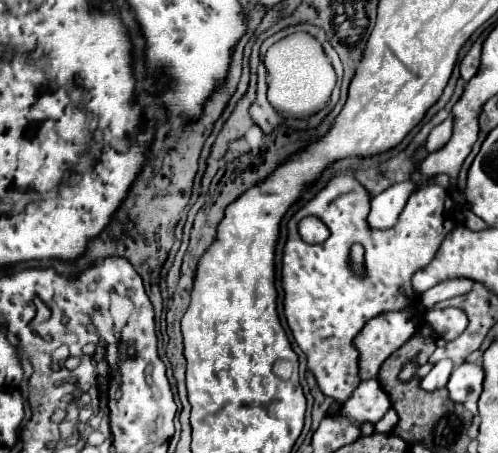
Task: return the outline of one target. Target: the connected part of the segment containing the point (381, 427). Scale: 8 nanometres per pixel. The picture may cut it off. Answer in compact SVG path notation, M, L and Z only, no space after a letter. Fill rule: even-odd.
M390 409L390 411L388 411L388 413L374 425L374 429L376 429L378 433L392 433L396 421L398 421L398 415L396 415L394 409Z

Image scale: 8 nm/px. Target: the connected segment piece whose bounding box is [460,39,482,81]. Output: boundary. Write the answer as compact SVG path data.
M478 39L470 47L470 51L464 55L464 59L460 61L460 73L464 75L464 81L470 81L478 73L478 67L480 67L480 43L482 43L482 39Z

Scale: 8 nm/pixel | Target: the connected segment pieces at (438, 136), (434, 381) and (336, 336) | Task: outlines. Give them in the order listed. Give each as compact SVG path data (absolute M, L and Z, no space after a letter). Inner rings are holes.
M448 117L446 121L442 121L440 125L436 125L430 131L430 135L426 139L426 149L432 153L432 151L444 147L446 141L450 141L450 137L452 137L452 117Z
M448 359L438 361L438 363L432 367L432 371L430 371L424 379L420 379L420 387L422 387L424 391L434 391L434 389L446 387L452 369L454 369L454 365L452 365Z
M338 171L322 191L318 191L302 209L298 209L292 219L288 221L288 239L284 243L282 251L282 289L284 289L284 315L288 321L288 327L298 343L298 347L306 353L308 357L308 369L316 377L316 383L320 391L326 397L332 397L334 403L346 403L354 389L360 385L360 371L358 371L358 349L354 347L354 337L362 331L362 327L384 313L390 311L404 311L408 307L414 307L418 303L418 293L412 287L412 273L418 271L420 267L425 267L434 259L442 239L446 233L450 233L456 226L453 220L454 203L450 193L436 185L430 183L430 177L424 177L422 173L414 171L410 177L412 183L422 183L420 187L414 189L410 195L404 211L400 213L398 223L388 229L388 231L372 231L368 229L367 216L370 211L370 195L368 191L358 183L354 177L354 171ZM314 213L320 217L326 225L330 225L330 237L320 243L320 245L308 245L300 239L296 233L296 223L306 215ZM354 243L360 243L364 247L364 263L366 263L366 279L356 279L350 275L348 267L348 253Z

